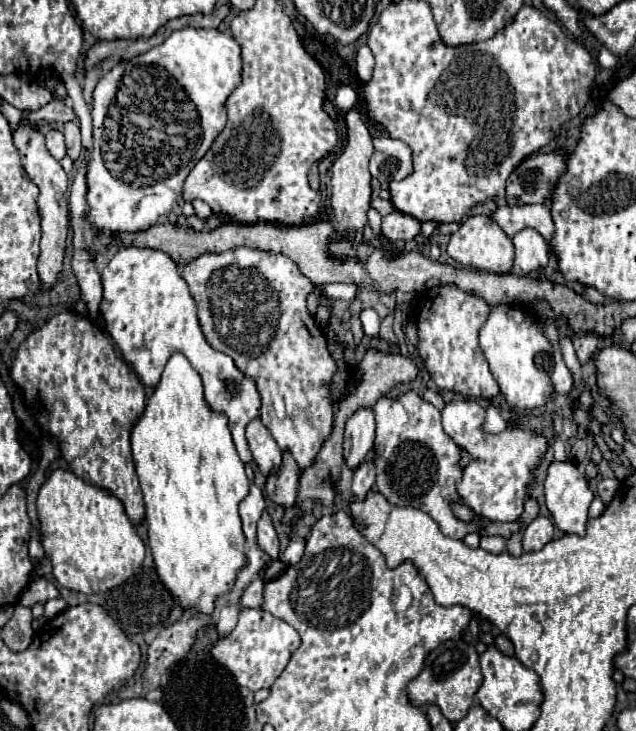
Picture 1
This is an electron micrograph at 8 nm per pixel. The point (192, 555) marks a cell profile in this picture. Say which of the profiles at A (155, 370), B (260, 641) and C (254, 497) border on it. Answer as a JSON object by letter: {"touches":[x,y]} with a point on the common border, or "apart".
{"A":{"touches":[205,398]},"B":"apart","C":{"touches":[239,513]}}

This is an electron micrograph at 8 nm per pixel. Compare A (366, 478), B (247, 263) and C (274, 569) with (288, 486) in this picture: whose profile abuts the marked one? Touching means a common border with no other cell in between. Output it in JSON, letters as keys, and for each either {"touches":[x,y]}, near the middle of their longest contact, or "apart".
{"A":"apart","B":{"touches":[293,458]},"C":"apart"}

